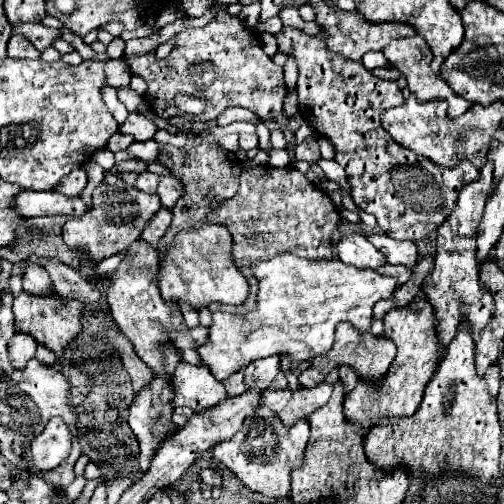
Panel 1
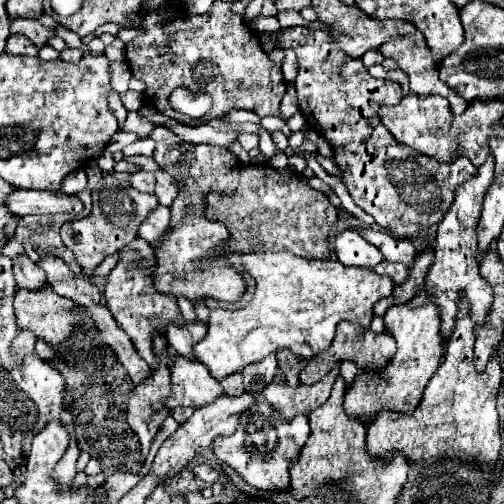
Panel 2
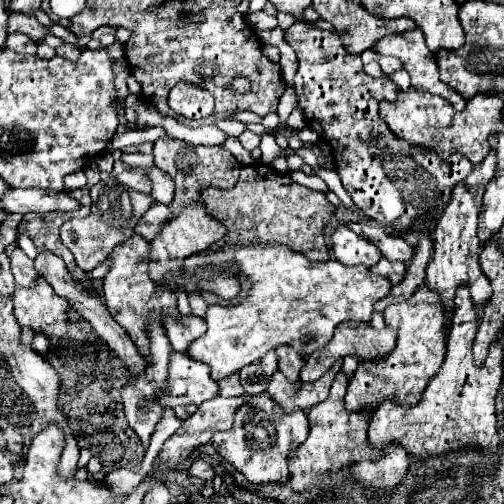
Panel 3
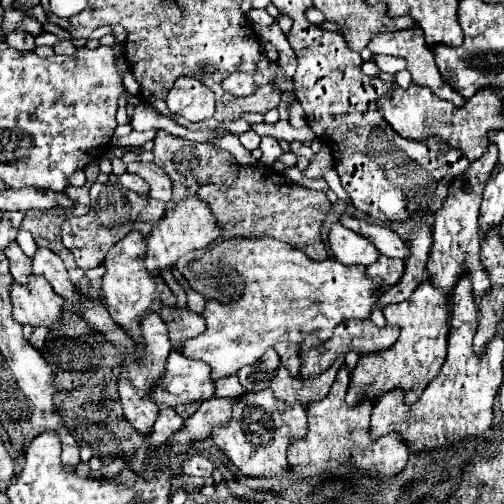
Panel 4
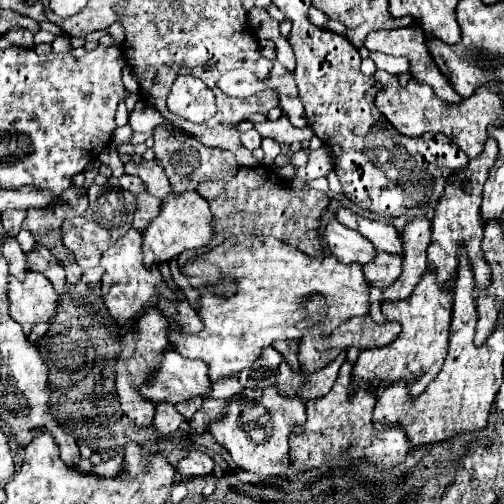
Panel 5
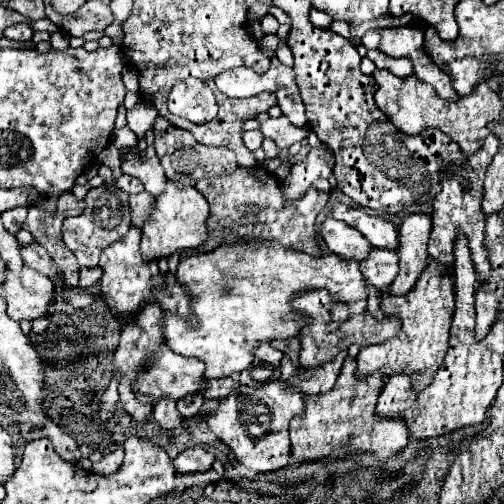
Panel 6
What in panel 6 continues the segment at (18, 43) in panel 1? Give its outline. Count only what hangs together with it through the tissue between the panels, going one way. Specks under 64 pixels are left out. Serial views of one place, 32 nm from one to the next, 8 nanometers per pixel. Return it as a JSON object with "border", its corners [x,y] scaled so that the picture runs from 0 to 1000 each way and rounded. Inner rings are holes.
{"border":[[[28,48],[28,52],[12,56],[12,63],[8,63],[8,71],[16,79],[28,79],[28,83],[60,83],[63,67],[67,67],[63,56],[52,48]]]}

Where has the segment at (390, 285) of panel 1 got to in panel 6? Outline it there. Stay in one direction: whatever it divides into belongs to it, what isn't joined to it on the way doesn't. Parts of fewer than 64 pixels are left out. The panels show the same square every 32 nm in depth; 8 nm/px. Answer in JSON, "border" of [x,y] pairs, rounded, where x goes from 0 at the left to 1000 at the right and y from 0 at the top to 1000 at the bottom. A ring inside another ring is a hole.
{"border":[[[548,476],[516,492],[464,484],[377,508],[357,520],[349,548],[369,560],[381,579],[377,607],[397,651],[381,655],[361,627],[325,619],[325,671],[345,698],[401,714],[409,722],[409,750],[448,750],[464,738],[480,738],[500,722],[504,690],[512,683],[591,667],[611,643],[611,631],[575,599],[595,579],[639,571],[659,583],[667,611],[655,619],[655,659],[694,627],[726,619],[730,595],[726,560],[710,520],[675,516],[667,504],[623,510],[583,500],[575,492],[560,492]]]}

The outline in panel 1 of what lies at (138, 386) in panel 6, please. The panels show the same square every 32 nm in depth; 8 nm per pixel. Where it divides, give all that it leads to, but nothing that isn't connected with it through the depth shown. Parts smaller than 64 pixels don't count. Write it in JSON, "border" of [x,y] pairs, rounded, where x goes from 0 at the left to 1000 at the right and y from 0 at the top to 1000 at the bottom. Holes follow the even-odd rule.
{"border":[[[357,718],[345,742],[345,806],[373,806],[389,817],[405,817],[437,794],[452,790],[448,770],[433,758],[409,726],[377,726]]]}

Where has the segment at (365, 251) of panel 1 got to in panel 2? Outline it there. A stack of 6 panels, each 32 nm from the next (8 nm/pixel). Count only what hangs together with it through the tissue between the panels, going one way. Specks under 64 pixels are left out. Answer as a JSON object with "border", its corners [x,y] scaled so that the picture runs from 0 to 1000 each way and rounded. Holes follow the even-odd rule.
{"border":[[[679,460],[663,476],[663,500],[667,512],[687,528],[718,528],[718,532],[742,532],[762,516],[758,500],[730,484],[710,460]]]}

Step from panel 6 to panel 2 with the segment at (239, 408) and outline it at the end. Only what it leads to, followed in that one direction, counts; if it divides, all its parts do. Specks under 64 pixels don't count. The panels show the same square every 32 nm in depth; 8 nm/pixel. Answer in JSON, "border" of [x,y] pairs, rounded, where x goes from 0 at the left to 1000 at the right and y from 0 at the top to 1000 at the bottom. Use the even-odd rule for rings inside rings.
{"border":[[[512,790],[496,817],[480,821],[476,845],[460,865],[437,865],[425,873],[421,893],[433,913],[468,933],[484,956],[520,976],[567,976],[575,968],[575,925],[591,913],[595,889],[615,861],[611,829],[587,825],[579,837],[556,829],[556,821]]]}

